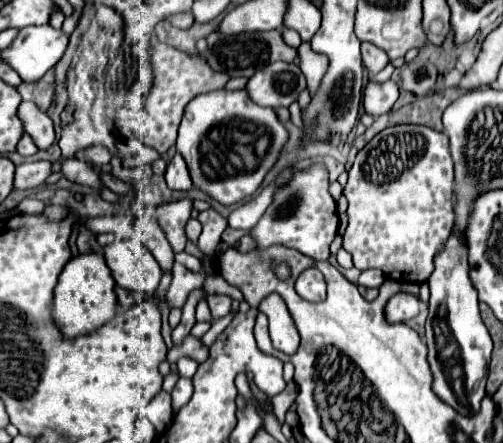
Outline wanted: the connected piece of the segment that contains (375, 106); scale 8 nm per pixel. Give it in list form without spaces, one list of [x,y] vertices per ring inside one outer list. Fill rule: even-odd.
[[[374,79],[368,81],[364,87],[364,109],[372,117],[380,117],[392,109],[398,99],[398,85],[394,81],[378,83]]]

